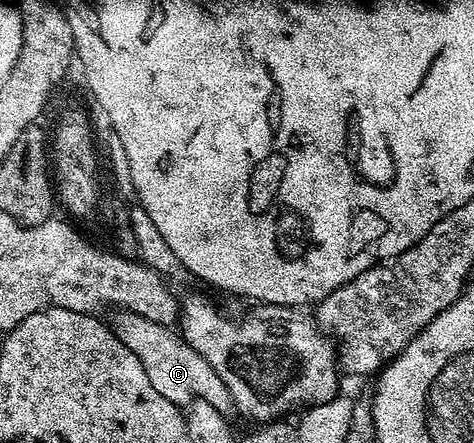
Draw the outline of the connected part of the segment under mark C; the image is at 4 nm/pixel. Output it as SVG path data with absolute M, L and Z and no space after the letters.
M118 310L111 322L111 330L117 340L141 363L158 393L163 393L167 401L178 405L188 405L196 399L211 404L214 410L225 413L230 410L229 394L215 377L215 373L202 361L197 353L190 350L188 344L183 342L176 334L173 335L168 326L147 321L130 311Z

